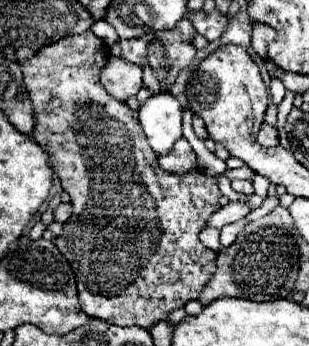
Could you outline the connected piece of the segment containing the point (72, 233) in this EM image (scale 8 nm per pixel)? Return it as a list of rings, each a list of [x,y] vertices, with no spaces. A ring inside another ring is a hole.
[[[90,31],[82,33],[82,35],[72,35],[72,37],[64,37],[48,47],[42,47],[34,57],[26,59],[20,63],[22,73],[24,73],[24,83],[28,89],[28,95],[32,99],[32,107],[36,111],[36,131],[34,131],[34,141],[44,147],[44,151],[48,151],[50,155],[50,163],[62,183],[62,189],[70,195],[70,205],[72,205],[72,215],[70,219],[62,225],[62,235],[54,239],[56,247],[62,251],[62,255],[68,259],[74,275],[76,275],[76,283],[78,283],[78,297],[80,297],[80,307],[88,317],[96,317],[102,319],[106,323],[112,325],[120,325],[120,327],[130,327],[130,325],[138,325],[144,329],[154,327],[164,315],[168,315],[168,311],[174,311],[176,307],[184,307],[188,301],[198,299],[200,291],[206,287],[210,275],[216,271],[216,253],[208,247],[204,247],[198,239],[200,231],[206,227],[208,219],[212,213],[216,213],[220,209],[220,189],[218,189],[218,177],[206,175],[200,169],[192,169],[188,173],[176,175],[176,173],[168,173],[164,169],[160,169],[158,165],[158,157],[152,151],[152,147],[148,145],[148,141],[144,139],[144,131],[140,131],[140,123],[138,123],[138,115],[136,111],[132,111],[124,101],[114,99],[100,83],[100,73],[106,65],[108,59],[108,49],[104,45],[102,39],[94,37]]]

